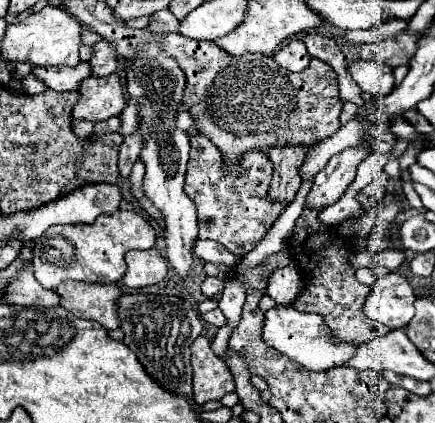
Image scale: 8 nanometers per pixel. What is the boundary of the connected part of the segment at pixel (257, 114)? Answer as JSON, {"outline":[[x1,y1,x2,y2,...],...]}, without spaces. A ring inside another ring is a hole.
{"outline":[[168,33,166,37,162,37,162,41,162,49,172,55,186,73,188,83,184,105,188,105,194,117,194,127,222,151,226,169,236,175,240,175,240,155,250,149,268,151,274,145,310,145,310,139,324,139,340,129,338,115,342,111,342,103,338,99,338,77,334,69,320,59,310,59,304,71,292,73,278,67,268,55,244,53,240,57,232,57,212,41,194,41,178,33]]}

